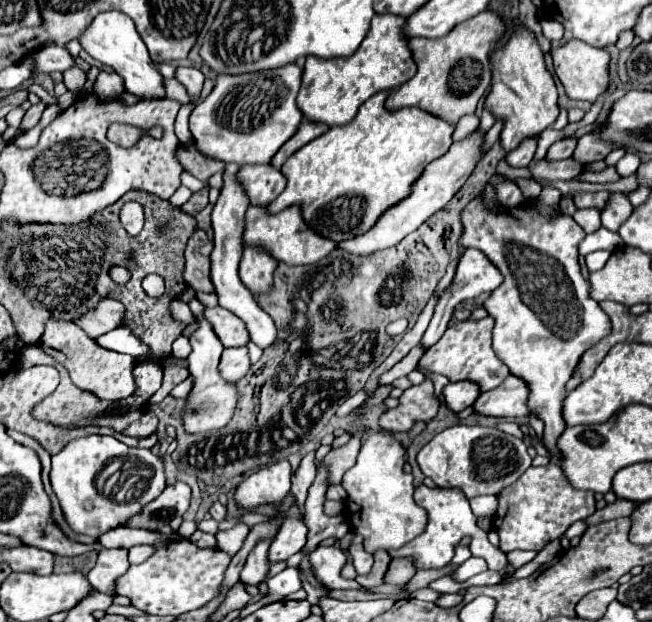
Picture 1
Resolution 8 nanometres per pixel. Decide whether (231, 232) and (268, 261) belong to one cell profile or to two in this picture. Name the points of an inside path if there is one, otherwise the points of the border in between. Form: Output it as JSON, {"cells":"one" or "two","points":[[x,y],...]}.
{"cells":"two","points":[[245,245],[241,264],[239,265],[239,277],[243,285],[257,298]]}

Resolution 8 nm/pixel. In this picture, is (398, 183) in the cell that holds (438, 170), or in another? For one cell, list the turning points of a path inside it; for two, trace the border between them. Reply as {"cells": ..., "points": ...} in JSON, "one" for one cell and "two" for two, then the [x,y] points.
{"cells":"two","points":[[395,203],[409,195],[413,183],[423,174],[425,167],[428,167],[429,163],[447,153]]}

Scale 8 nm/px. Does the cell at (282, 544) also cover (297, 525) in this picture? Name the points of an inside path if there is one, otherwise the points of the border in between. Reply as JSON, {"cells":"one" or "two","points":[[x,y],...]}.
{"cells":"one","points":[[287,532]]}

